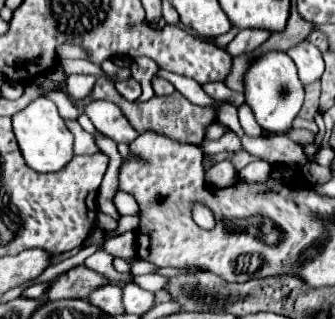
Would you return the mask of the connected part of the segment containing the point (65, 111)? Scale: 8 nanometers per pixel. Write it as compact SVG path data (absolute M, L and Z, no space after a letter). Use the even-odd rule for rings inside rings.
M50 92L50 96L46 96L46 98L56 102L60 116L64 120L78 120L78 108L74 104L70 104L70 100L66 100L66 96L62 96L62 92Z

